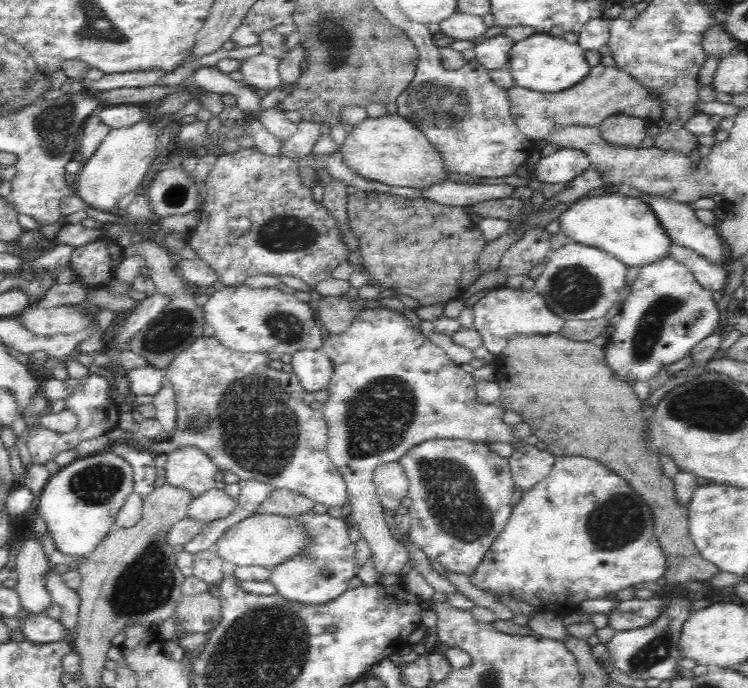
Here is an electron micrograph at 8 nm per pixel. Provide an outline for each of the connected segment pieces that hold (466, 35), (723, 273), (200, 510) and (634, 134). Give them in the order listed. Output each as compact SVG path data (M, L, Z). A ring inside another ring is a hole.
M459 11L440 23L440 29L444 35L456 41L478 42L492 32L481 16Z
M672 244L670 255L693 272L694 278L698 284L702 285L702 288L712 292L724 292L724 287L728 283L729 268L716 266L708 259L678 244Z
M213 487L193 500L187 517L206 526L210 522L223 522L234 510L234 500L224 490Z
M618 114L608 117L599 124L600 136L606 143L616 147L642 146L642 140L647 134L644 119Z

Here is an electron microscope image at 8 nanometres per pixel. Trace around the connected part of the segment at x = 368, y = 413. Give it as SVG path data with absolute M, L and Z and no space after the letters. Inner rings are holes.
M368 307L342 334L327 334L321 349L333 366L326 388L329 399L321 408L327 424L327 454L348 485L352 509L349 519L370 548L370 560L378 577L398 576L408 561L408 553L406 547L392 537L386 525L383 508L372 483L374 468L397 462L414 446L436 438L511 445L518 439L514 436L513 426L503 419L505 409L498 401L486 403L478 400L477 382L472 375L450 360L442 348L418 331L398 311L388 307Z

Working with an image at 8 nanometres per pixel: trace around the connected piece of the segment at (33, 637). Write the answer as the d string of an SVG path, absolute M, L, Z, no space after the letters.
M40 613L33 618L22 620L22 632L33 643L46 644L72 640L74 632L68 632L58 619Z

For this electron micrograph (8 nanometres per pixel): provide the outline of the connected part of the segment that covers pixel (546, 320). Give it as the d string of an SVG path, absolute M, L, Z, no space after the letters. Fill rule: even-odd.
M500 286L488 291L473 306L473 325L483 340L488 352L499 355L507 342L515 336L556 334L565 320L549 309L546 301L536 289L516 290L507 286Z

